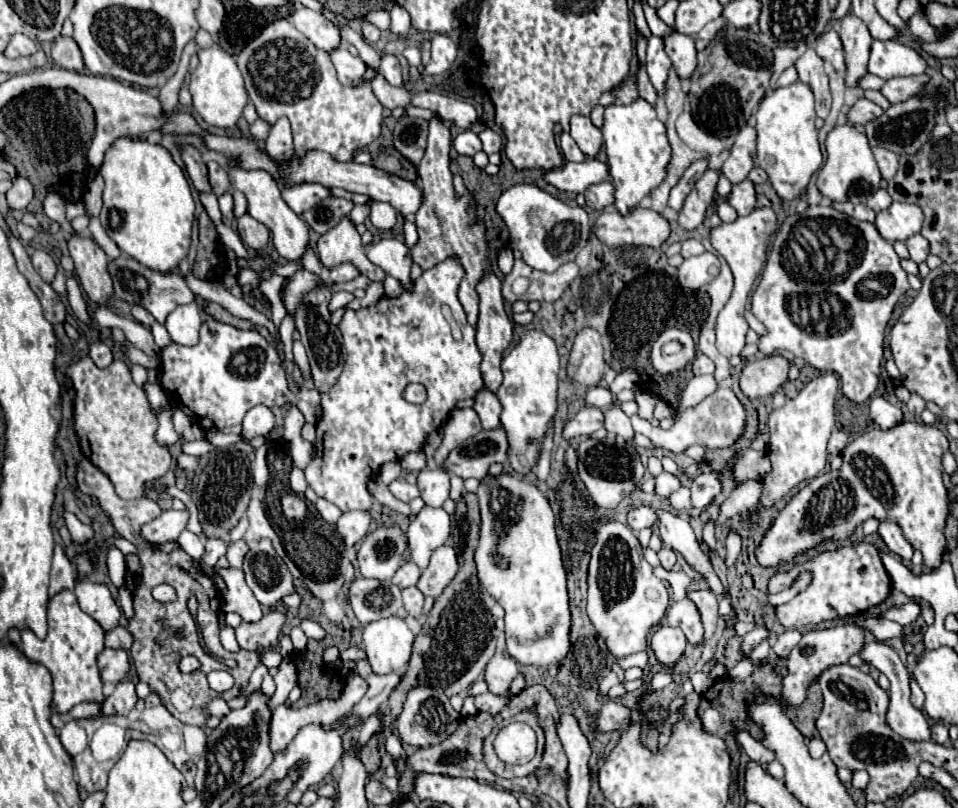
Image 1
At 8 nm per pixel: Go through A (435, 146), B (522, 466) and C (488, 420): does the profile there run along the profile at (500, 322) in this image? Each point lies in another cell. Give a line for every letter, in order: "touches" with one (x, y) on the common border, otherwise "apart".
A: touches (478, 297)
B: touches (501, 372)
C: touches (489, 389)

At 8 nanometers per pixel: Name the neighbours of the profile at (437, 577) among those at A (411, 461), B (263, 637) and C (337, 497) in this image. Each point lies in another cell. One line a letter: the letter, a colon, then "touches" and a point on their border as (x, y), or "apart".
A: apart
B: apart
C: apart

